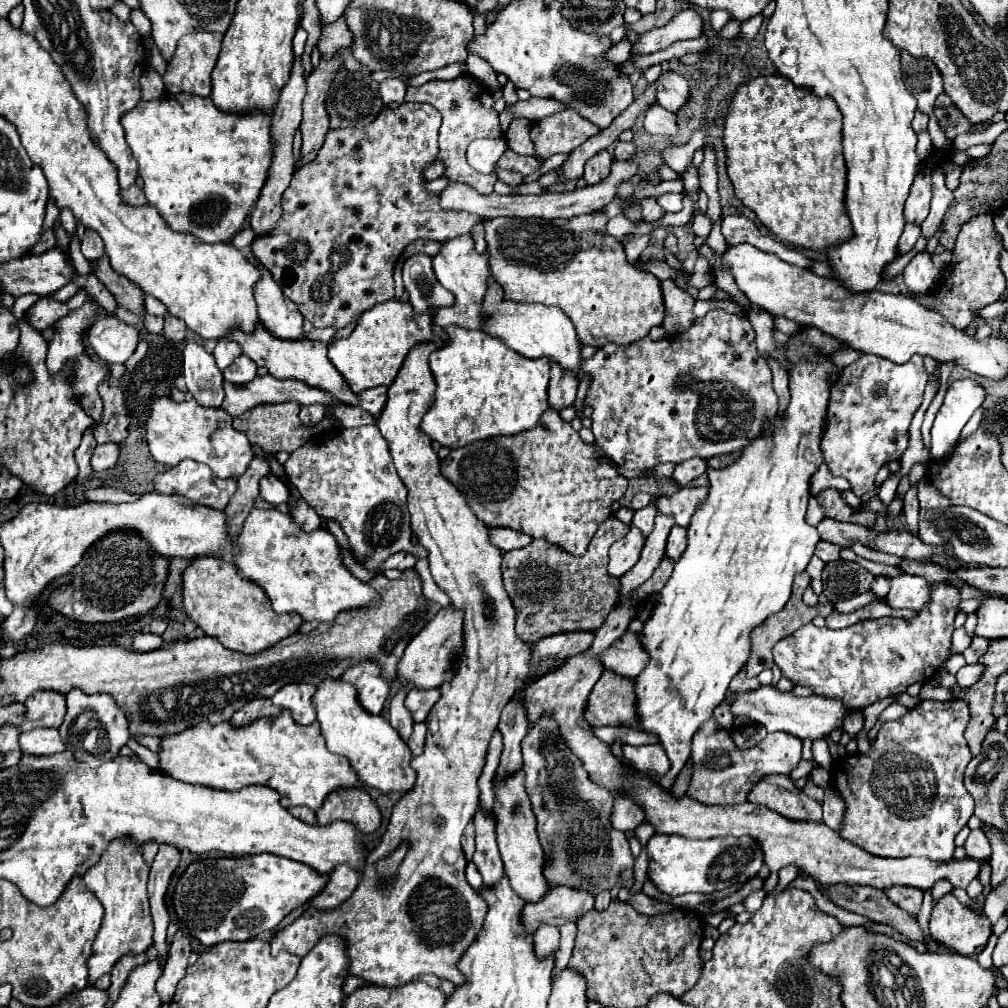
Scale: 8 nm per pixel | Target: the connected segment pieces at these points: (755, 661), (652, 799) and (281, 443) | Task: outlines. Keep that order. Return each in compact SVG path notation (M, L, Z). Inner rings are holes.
M806 572L798 574L798 576L794 578L794 590L792 590L790 600L786 602L786 608L782 608L782 610L780 610L778 614L774 614L774 616L768 616L762 626L754 628L754 632L752 632L752 636L750 636L750 638L752 638L752 648L750 648L750 656L748 656L748 662L746 662L746 674L748 674L748 678L754 678L754 676L758 676L762 670L774 666L774 660L772 660L772 646L774 646L778 640L790 636L790 634L796 632L798 628L802 628L804 624L812 622L816 616L826 618L826 616L834 610L832 606L822 606L822 604L818 604L818 606L814 606L814 608L806 606L806 604L802 602L802 592L804 592L808 586L810 586L810 576L808 576Z
M662 512L656 514L654 532L650 532L650 536L646 538L646 546L642 548L640 560L636 562L636 566L632 570L628 570L620 578L622 604L618 608L614 608L614 612L608 614L602 628L598 628L594 632L594 644L586 652L566 660L562 664L562 668L544 674L542 678L530 682L524 690L518 692L522 696L522 704L528 714L528 726L534 726L542 716L550 716L552 720L556 720L556 724L560 728L560 736L566 740L566 746L574 752L574 756L578 756L582 760L590 780L602 788L608 788L610 792L618 792L618 794L632 798L644 810L648 824L652 824L658 834L680 834L690 840L694 840L694 838L706 840L706 838L718 838L718 836L744 836L744 834L752 836L764 852L764 864L768 864L770 868L770 875L763 886L767 894L771 893L777 884L778 870L788 864L796 864L804 874L814 876L820 884L846 882L846 884L872 886L876 890L886 890L892 886L914 886L920 890L928 890L928 888L932 888L932 884L936 880L946 878L952 882L954 888L966 890L970 880L976 878L978 870L980 870L980 862L974 858L948 860L948 862L934 862L928 858L898 858L898 860L878 858L878 856L870 856L868 852L864 852L856 844L842 840L840 834L834 832L832 828L828 828L824 822L790 820L790 818L784 818L778 812L766 808L766 806L752 804L752 802L732 804L730 808L722 808L722 806L698 804L696 800L690 800L688 796L676 798L674 794L670 794L670 790L654 784L646 774L634 772L630 766L626 766L622 760L618 760L612 754L610 744L606 744L594 736L594 730L590 724L586 724L586 718L582 716L582 712L586 710L586 700L590 696L590 688L594 688L594 684L598 682L598 676L602 676L602 672L606 670L604 664L600 662L600 656L606 652L606 648L610 648L610 644L614 640L618 640L626 632L628 622L634 616L634 608L628 604L628 594L652 576L654 568L658 566L660 558L664 556L666 538L668 538L668 532L672 526L674 524L670 524L670 516L662 516Z
M284 402L284 404L260 404L256 408L252 408L250 412L246 412L244 416L234 418L234 428L242 430L248 440L256 446L260 446L264 452L268 454L276 454L280 450L286 452L294 452L296 448L300 448L302 444L306 444L306 440L318 432L332 430L335 427L335 421L330 417L325 417L318 426L304 426L300 422L300 406L298 402ZM250 422L250 426L246 426Z

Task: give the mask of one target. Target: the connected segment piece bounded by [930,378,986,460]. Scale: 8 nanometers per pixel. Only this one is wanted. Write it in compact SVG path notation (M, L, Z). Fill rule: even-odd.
M956 380L950 384L944 404L936 414L932 426L930 454L936 460L944 460L954 450L964 424L970 420L974 410L984 402L986 392L976 380Z

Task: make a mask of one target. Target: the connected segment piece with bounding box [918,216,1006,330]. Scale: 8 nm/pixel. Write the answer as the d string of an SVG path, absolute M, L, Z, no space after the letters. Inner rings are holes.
M976 216L974 220L968 220L956 238L952 252L954 260L948 268L950 276L940 282L932 294L918 294L920 304L940 312L954 328L966 330L978 318L978 312L996 302L1006 290L1006 280L998 266L998 252L1000 244L992 238L992 216Z

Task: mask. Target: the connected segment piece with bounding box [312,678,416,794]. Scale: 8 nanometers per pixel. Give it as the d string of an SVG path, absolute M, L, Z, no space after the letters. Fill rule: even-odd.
M326 678L318 684L312 704L316 708L316 720L330 752L346 756L360 776L364 788L376 788L384 794L408 792L414 786L416 772L410 768L412 754L406 742L382 716L366 712L358 704L358 690L340 678Z

